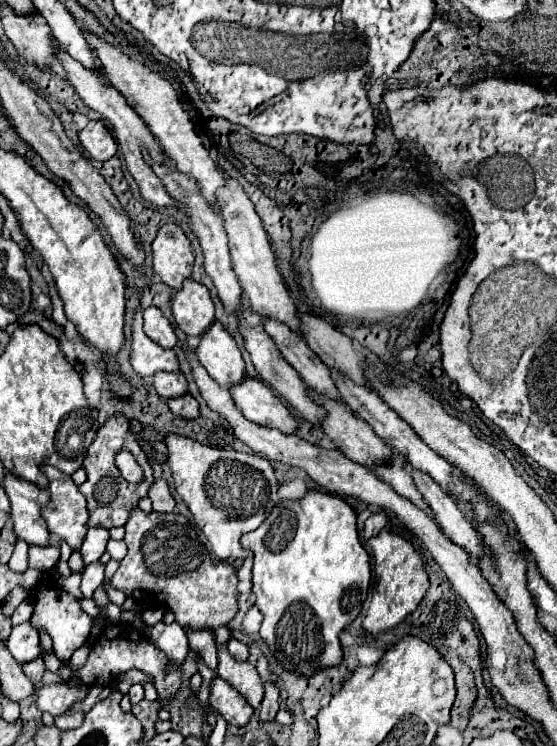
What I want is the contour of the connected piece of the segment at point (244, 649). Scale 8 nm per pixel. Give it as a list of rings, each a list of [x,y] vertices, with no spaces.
[[[231,638],[229,644],[227,644],[227,648],[229,648],[229,652],[231,652],[231,656],[235,660],[247,660],[249,658],[249,646],[245,642],[239,642],[239,640]]]

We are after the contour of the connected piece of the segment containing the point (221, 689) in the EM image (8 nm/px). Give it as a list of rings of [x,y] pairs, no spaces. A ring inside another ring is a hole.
[[[221,678],[213,680],[211,684],[211,708],[233,726],[245,726],[253,716],[253,708],[247,704],[247,700],[243,700],[243,696]]]

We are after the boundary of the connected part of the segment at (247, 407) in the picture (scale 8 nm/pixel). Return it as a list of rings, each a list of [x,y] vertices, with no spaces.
[[[247,378],[229,390],[247,420],[267,428],[277,428],[285,434],[295,434],[299,430],[299,422],[291,410],[261,380]]]

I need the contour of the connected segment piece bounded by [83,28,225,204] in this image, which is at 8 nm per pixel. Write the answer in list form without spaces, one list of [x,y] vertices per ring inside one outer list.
[[[83,28],[83,32],[87,32],[87,44],[91,44],[91,48],[95,48],[95,56],[99,56],[99,62],[103,64],[103,74],[109,78],[109,82],[125,96],[127,104],[131,104],[135,108],[135,112],[145,120],[147,128],[159,140],[163,152],[175,160],[175,164],[181,172],[193,176],[199,182],[201,194],[213,204],[215,190],[221,188],[225,184],[225,180],[223,180],[221,172],[217,170],[215,162],[209,158],[209,152],[201,144],[201,138],[195,134],[193,122],[191,122],[189,114],[183,110],[181,100],[179,100],[177,92],[173,90],[171,82],[161,78],[153,70],[149,70],[145,64],[129,58],[127,54],[117,50],[113,44],[101,40],[87,28]]]

